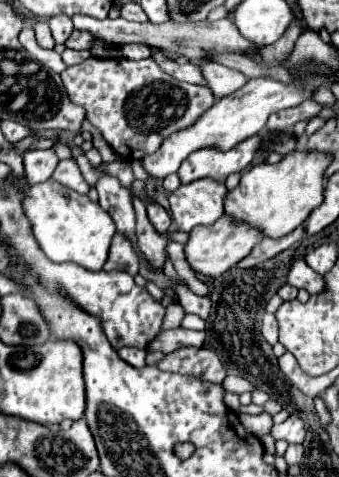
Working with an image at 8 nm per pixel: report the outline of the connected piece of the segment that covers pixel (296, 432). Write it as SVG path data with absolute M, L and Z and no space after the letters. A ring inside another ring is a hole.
M290 415L284 423L274 425L272 431L270 431L270 435L272 435L276 441L278 441L278 439L284 439L284 441L288 441L290 445L292 445L292 443L302 443L302 441L304 441L304 433L306 433L304 421L302 421L298 415Z

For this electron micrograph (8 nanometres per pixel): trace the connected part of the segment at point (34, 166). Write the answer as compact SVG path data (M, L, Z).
M34 149L24 155L24 173L30 185L48 181L58 165L58 157L52 149Z

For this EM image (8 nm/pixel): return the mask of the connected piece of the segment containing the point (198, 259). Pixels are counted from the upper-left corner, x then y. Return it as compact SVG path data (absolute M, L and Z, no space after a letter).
M222 215L212 227L194 227L190 231L190 241L186 243L184 251L190 267L196 273L218 277L234 267L238 261L242 261L254 249L254 245L260 243L262 237L264 233L260 229L248 227L248 223L236 223L230 215Z

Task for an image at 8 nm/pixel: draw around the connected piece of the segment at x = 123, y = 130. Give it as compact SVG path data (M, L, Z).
M88 57L80 65L66 67L62 71L62 81L70 101L86 109L86 119L124 161L152 155L168 133L192 127L214 103L214 95L206 85L172 79L150 57L140 61L124 57Z

